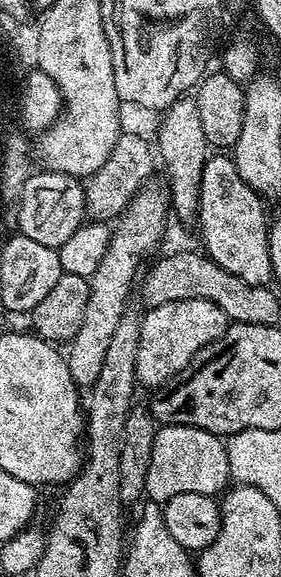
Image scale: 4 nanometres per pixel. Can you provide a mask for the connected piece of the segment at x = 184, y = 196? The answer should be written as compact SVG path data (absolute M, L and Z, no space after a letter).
M183 98L161 113L161 124L156 135L156 152L160 157L160 164L166 167L166 178L170 182L168 189L169 207L172 209L173 219L178 219L184 227L193 229L198 223L198 207L200 206L200 178L208 159L208 145L204 138L204 129L200 122L200 110L193 98Z

